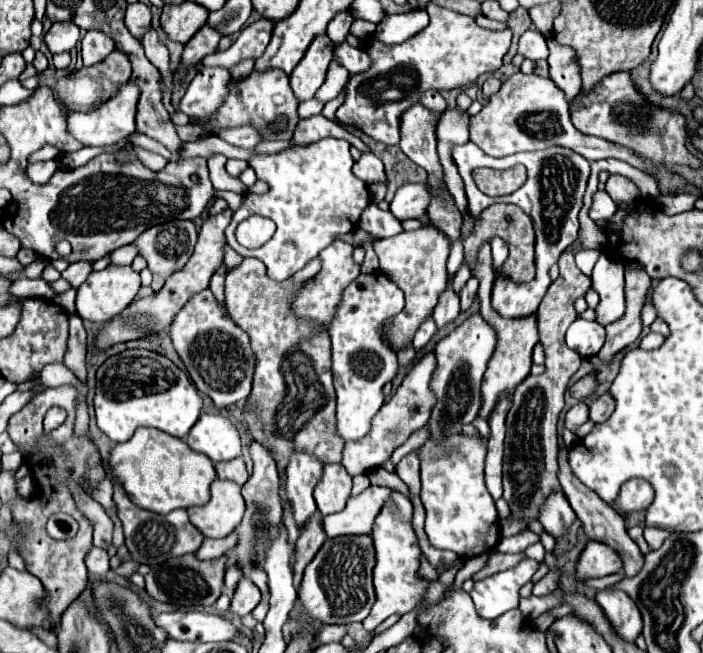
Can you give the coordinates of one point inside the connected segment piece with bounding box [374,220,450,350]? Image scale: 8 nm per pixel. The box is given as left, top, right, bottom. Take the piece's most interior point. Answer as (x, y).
(416, 261)

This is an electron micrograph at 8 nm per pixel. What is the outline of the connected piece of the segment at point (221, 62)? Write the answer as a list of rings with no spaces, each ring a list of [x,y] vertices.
[[[258,20],[258,22],[250,24],[248,28],[244,28],[240,32],[236,42],[228,50],[206,56],[202,60],[202,64],[204,66],[226,66],[230,70],[234,64],[238,64],[244,58],[258,58],[258,56],[262,56],[264,48],[270,42],[272,26],[274,24],[268,22],[268,20]]]

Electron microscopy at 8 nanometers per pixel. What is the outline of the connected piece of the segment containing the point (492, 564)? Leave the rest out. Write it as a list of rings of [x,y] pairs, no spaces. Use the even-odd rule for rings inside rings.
[[[494,552],[492,558],[490,558],[490,562],[486,564],[486,568],[480,570],[480,572],[474,576],[474,580],[482,580],[482,578],[492,576],[492,574],[498,574],[498,572],[502,572],[502,570],[514,568],[514,566],[516,566],[520,560],[524,560],[524,558],[526,558],[526,556],[524,556],[522,552],[518,552],[518,554],[502,554],[502,552]]]

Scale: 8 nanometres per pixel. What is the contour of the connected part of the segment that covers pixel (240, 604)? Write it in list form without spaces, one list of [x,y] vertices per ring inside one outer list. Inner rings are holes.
[[[242,578],[238,582],[238,586],[236,586],[230,612],[236,614],[236,616],[246,616],[246,614],[250,614],[258,606],[258,602],[260,602],[258,586],[250,578]]]

